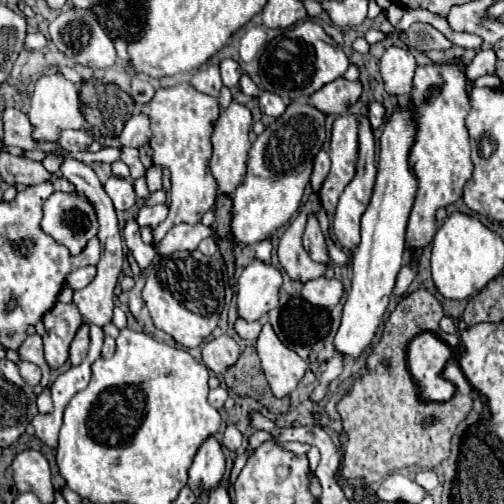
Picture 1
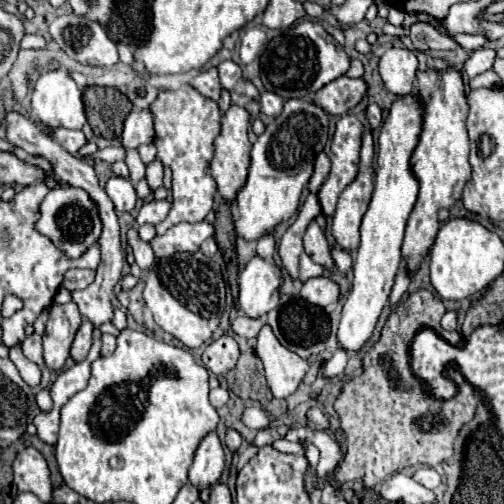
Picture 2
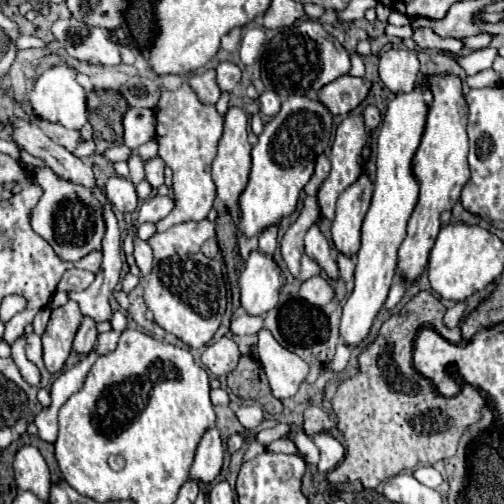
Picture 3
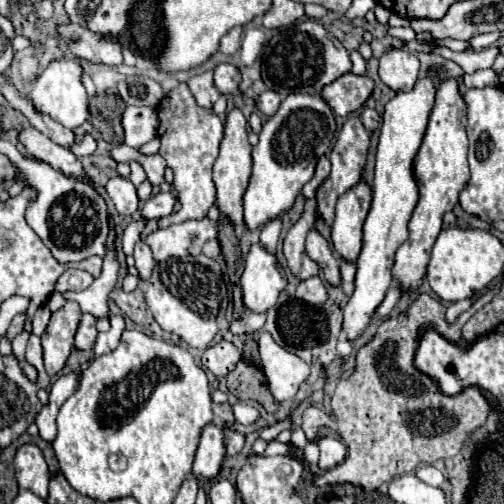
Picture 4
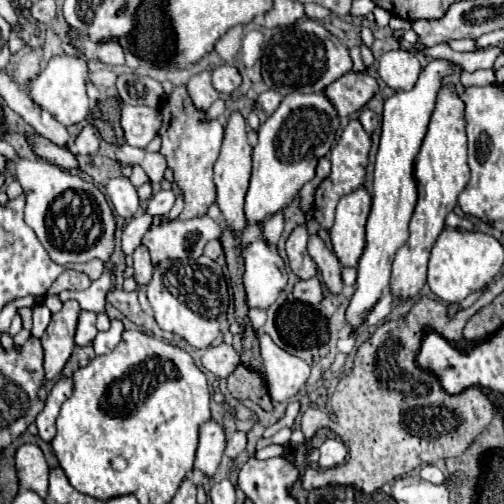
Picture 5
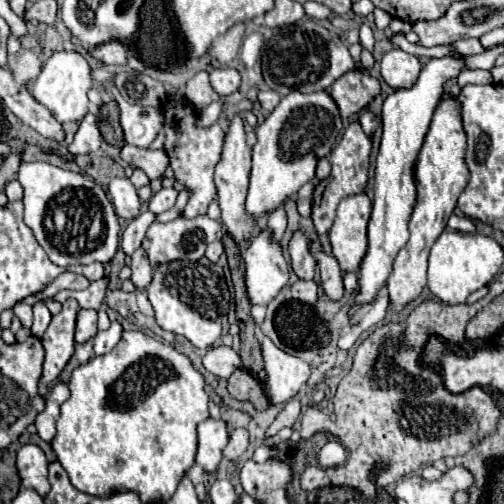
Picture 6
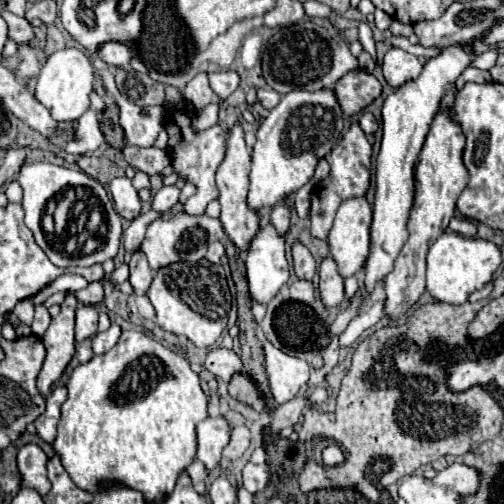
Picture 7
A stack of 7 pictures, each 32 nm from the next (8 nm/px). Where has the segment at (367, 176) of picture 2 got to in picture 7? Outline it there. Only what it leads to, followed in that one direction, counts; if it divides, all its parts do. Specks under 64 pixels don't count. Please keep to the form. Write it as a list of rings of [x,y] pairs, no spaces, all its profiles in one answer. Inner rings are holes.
[[[352,198],[342,202],[336,220],[332,224],[332,230],[328,234],[330,256],[336,260],[342,278],[358,276],[364,270],[364,260],[368,258],[370,252],[370,226],[372,226],[372,208],[366,198]]]

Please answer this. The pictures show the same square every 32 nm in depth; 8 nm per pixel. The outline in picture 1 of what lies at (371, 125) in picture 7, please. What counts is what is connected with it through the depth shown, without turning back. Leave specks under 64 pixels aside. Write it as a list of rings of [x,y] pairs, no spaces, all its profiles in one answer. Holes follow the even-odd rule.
[[[372,102],[372,104],[368,106],[368,120],[370,120],[372,128],[378,128],[378,126],[384,122],[384,108],[382,108],[382,104]]]

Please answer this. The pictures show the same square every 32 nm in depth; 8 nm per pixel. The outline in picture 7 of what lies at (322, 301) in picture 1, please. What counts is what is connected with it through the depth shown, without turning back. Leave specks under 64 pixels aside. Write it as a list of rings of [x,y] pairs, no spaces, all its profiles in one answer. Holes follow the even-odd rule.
[[[296,280],[294,284],[288,286],[288,292],[290,292],[292,300],[300,300],[300,302],[306,302],[306,304],[314,300],[312,282],[306,282],[306,280]]]

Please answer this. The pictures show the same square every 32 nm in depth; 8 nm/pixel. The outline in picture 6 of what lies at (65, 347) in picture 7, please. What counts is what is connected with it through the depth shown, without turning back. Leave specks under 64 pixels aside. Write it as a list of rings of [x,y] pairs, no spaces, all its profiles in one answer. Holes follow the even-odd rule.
[[[68,298],[62,304],[62,310],[58,316],[52,316],[52,322],[48,330],[42,336],[42,346],[46,350],[44,370],[38,384],[40,396],[48,396],[50,384],[58,380],[60,372],[68,364],[68,360],[74,354],[74,326],[76,326],[76,312],[78,312],[76,300]]]

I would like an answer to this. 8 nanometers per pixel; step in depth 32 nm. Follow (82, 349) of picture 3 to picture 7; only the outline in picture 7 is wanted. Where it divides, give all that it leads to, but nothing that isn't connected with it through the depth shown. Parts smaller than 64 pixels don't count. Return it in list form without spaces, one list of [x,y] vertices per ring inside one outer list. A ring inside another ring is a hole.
[[[78,304],[76,308],[76,340],[94,336],[98,330],[98,310]]]

